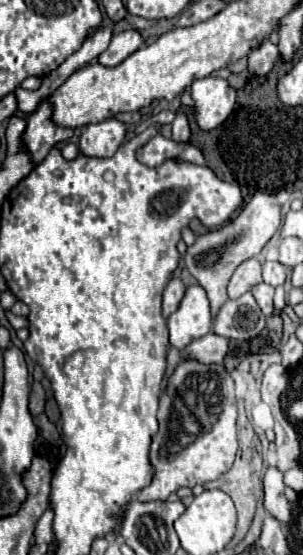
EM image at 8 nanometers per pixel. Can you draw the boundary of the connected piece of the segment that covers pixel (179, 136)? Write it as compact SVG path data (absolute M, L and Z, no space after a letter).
M177 113L171 127L173 127L173 139L175 141L189 141L189 121L187 121L185 113Z

